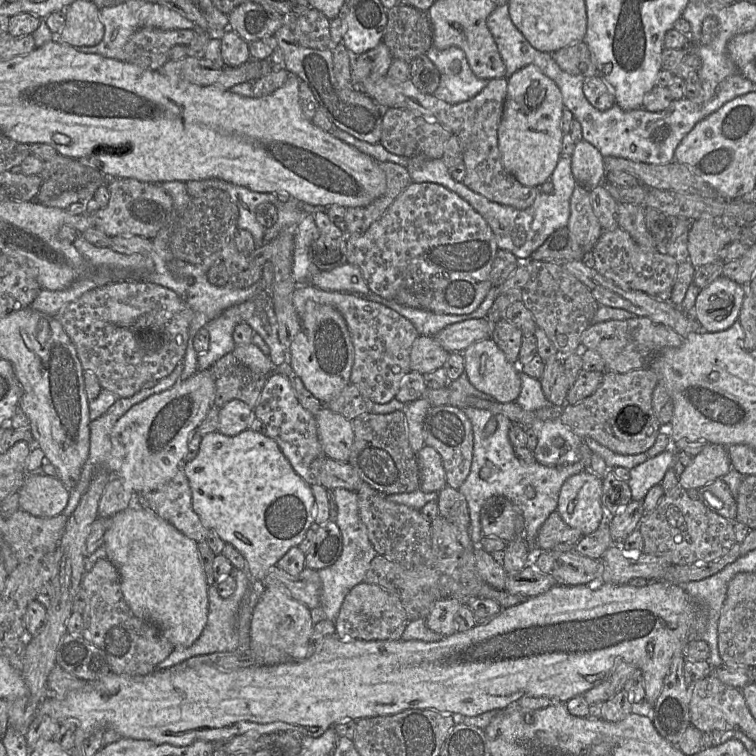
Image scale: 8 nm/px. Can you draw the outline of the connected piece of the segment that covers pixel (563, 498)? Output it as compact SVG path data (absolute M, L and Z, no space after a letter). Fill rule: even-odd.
M585 469L569 477L560 489L557 512L583 536L591 534L606 521L601 500L602 484L603 479Z

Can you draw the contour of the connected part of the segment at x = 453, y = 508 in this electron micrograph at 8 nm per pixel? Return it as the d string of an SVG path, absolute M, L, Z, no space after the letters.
M446 485L438 492L437 503L439 515L459 529L468 530L470 524L468 504L459 490Z

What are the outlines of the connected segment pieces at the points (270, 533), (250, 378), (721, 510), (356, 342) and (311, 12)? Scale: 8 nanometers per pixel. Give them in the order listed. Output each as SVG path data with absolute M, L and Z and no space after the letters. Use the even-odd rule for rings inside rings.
M247 429L236 436L226 436L218 431L208 433L202 436L199 452L197 456L190 462L182 465L182 469L189 481L192 492L192 508L199 516L202 524L209 530L213 530L227 544L233 545L246 559L249 568L249 576L252 582L262 582L269 571L275 567L278 561L285 553L294 546L299 544L304 539L306 532L314 526L314 507L315 498L311 489L296 472L293 470L290 462L283 455L277 443L270 437Z
M232 352L217 360L210 367L210 371L215 380L213 405L216 408L221 408L229 401L238 399L255 409L268 376L250 370Z
M721 478L699 488L698 500L710 511L735 522L737 504L729 486Z
M311 284L298 285L294 292L293 304L299 319L305 314L308 301L332 306L343 316L353 344L350 384L375 404L386 404L394 399L402 379L411 371L410 352L419 337L414 325L391 308L364 296L324 291Z
M310 8L297 17L296 26L292 32L304 47L332 50L330 20L315 8Z

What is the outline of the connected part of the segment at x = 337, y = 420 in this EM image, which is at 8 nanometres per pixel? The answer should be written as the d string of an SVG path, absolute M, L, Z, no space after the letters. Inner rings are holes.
M323 405L314 416L318 437L326 457L348 463L354 441L352 421Z

